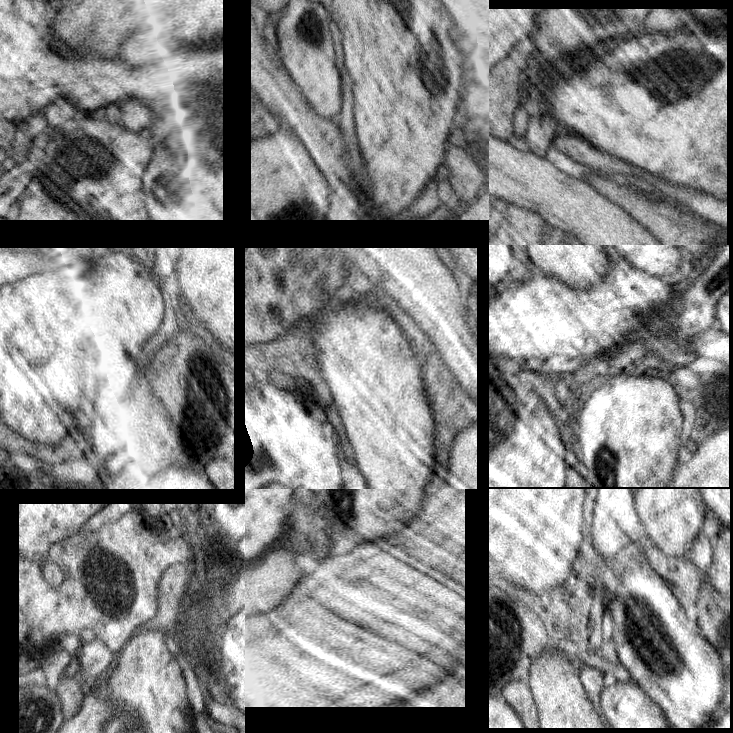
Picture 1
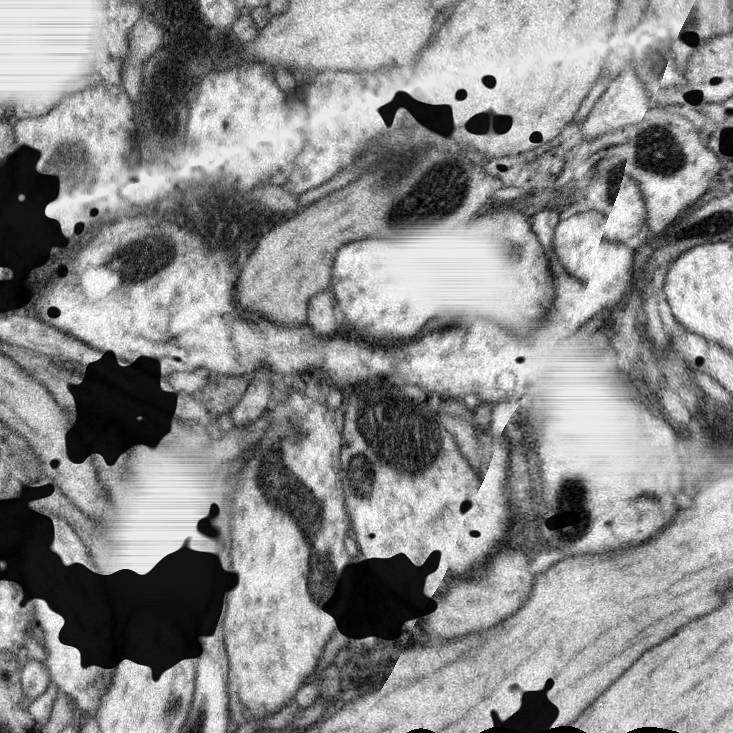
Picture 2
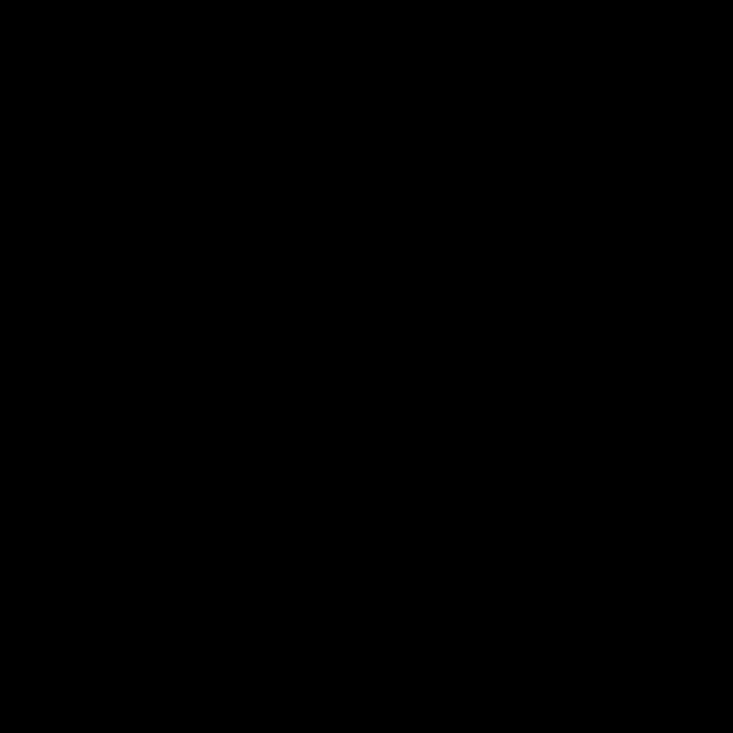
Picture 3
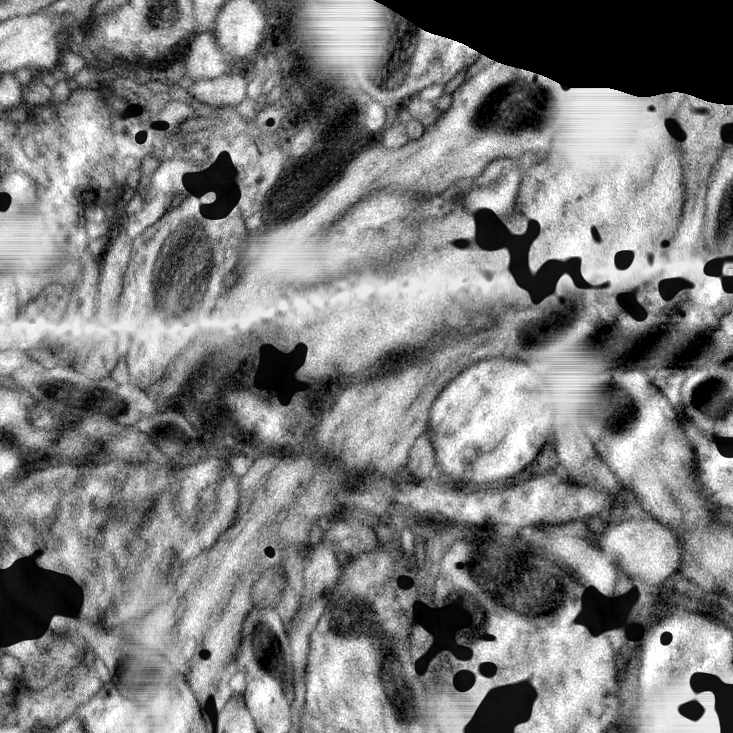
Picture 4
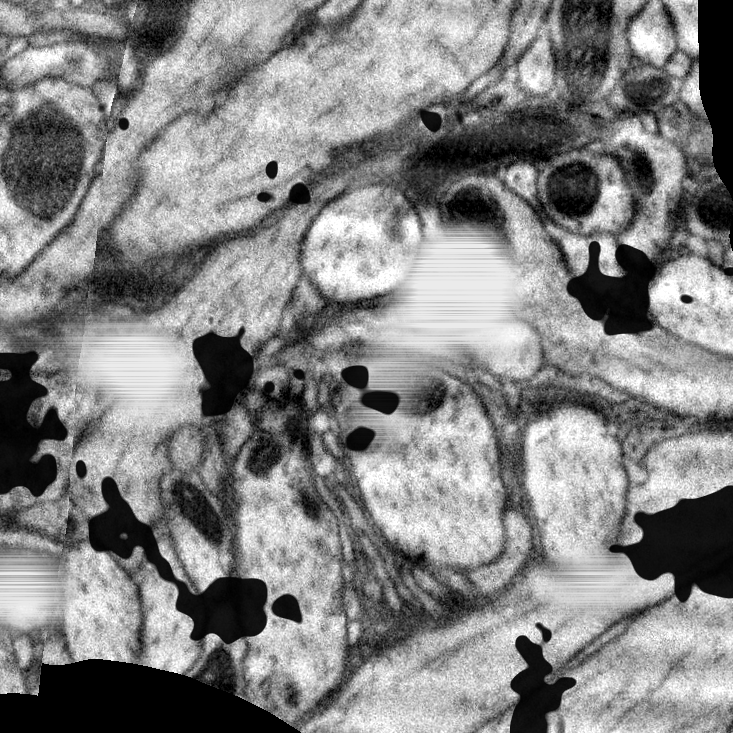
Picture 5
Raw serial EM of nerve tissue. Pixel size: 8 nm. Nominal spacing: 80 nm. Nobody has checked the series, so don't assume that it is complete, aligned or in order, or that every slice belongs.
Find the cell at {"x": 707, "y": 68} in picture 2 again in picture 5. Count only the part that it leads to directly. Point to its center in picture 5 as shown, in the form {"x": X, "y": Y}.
{"x": 650, "y": 36}

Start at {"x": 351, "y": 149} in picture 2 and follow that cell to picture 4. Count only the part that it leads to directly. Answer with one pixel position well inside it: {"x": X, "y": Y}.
{"x": 493, "y": 194}

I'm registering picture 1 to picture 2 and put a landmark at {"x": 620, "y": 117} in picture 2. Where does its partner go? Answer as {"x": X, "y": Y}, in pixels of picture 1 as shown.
{"x": 617, "y": 543}

